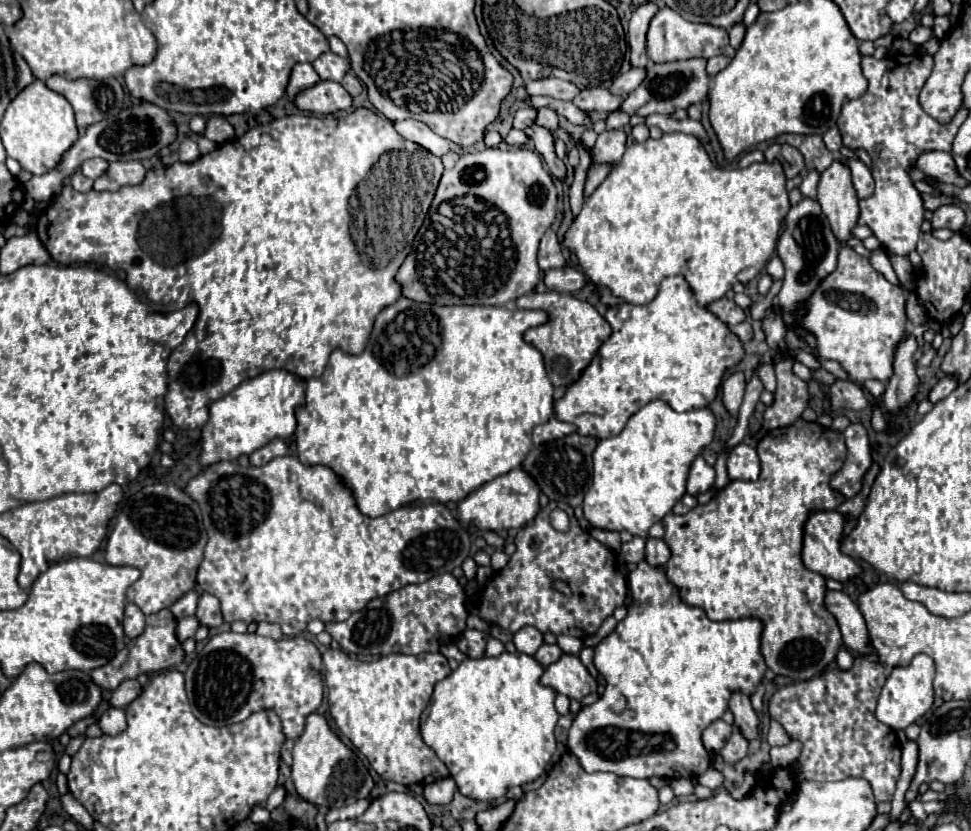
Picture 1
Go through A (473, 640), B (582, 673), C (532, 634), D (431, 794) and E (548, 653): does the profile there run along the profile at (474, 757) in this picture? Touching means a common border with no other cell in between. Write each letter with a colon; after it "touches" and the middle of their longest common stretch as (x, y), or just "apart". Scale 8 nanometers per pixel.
A: touches (475, 658)
B: touches (544, 684)
C: touches (525, 653)
D: touches (454, 781)
E: touches (538, 662)

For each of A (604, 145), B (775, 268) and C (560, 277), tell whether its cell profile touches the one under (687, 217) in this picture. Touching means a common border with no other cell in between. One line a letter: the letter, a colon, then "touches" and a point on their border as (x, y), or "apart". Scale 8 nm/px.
A: touches (622, 156)
B: touches (769, 259)
C: touches (581, 270)

